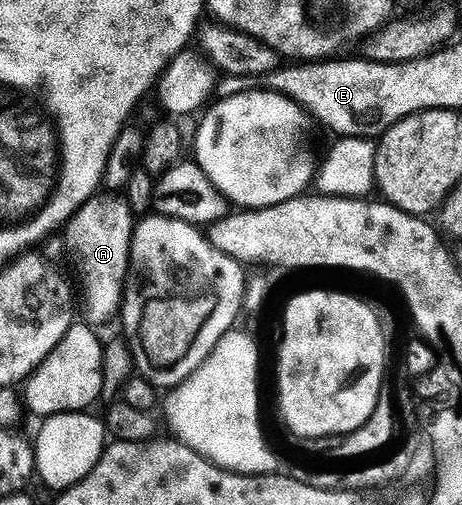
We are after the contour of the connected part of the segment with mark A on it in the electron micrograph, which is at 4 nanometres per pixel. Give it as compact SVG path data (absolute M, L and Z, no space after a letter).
M101 193L86 202L64 227L66 251L84 281L83 320L95 329L102 329L123 306L136 222L136 214L127 196Z

